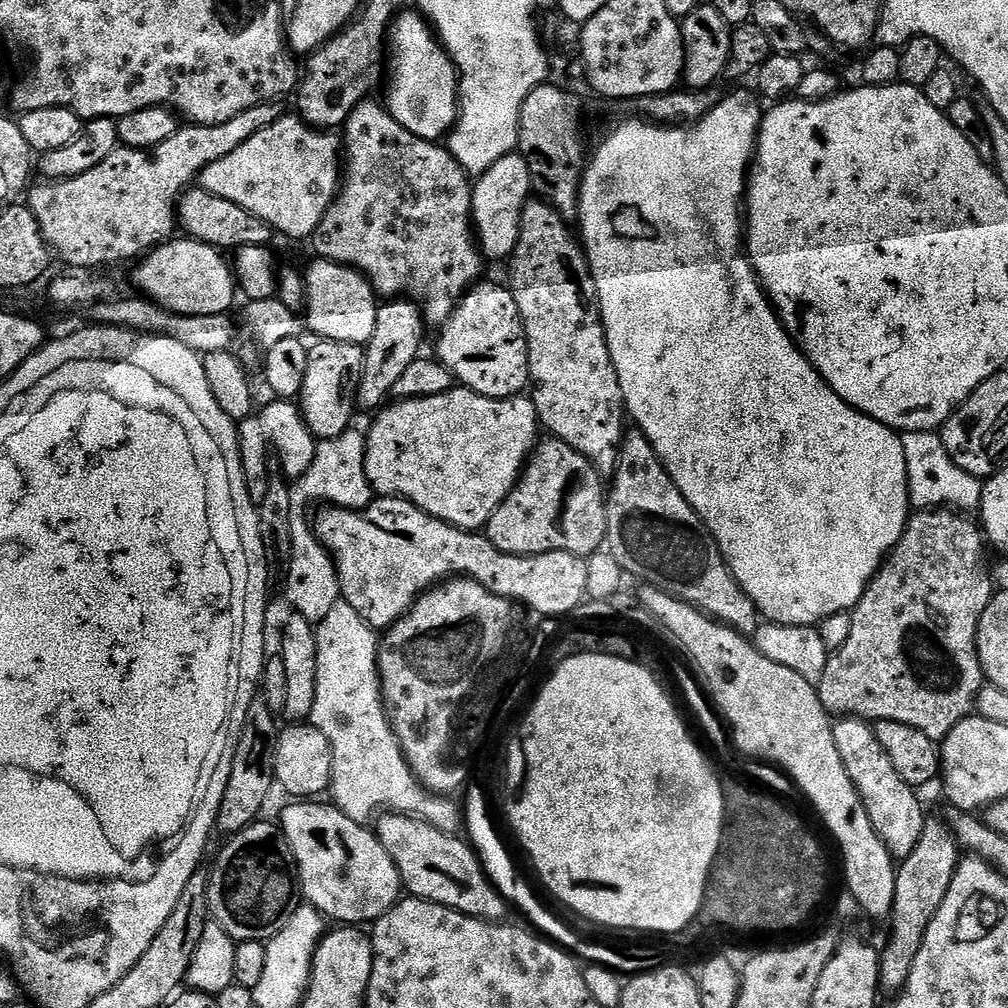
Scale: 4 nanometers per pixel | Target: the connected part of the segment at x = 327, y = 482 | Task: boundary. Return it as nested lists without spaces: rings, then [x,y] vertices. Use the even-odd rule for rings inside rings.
[[[349,428],[338,438],[319,441],[314,461],[305,467],[303,478],[295,480],[290,488],[290,570],[282,589],[284,597],[295,613],[317,624],[330,614],[330,609],[340,599],[340,580],[331,552],[317,538],[306,510],[310,503],[333,507],[358,509],[372,503],[374,493],[365,474],[365,446],[367,439],[362,432]]]

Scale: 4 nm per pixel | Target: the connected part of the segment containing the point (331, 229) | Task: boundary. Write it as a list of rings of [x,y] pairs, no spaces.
[[[369,98],[367,100],[363,100],[361,104],[358,106],[354,106],[354,110],[350,114],[350,118],[347,122],[345,122],[342,129],[342,156],[343,156],[343,164],[342,164],[342,183],[340,185],[340,191],[336,193],[336,200],[331,204],[326,210],[326,214],[322,218],[322,222],[317,226],[316,231],[312,233],[310,237],[310,245],[312,244],[312,248],[316,251],[315,255],[322,260],[332,260],[335,264],[347,264],[349,268],[355,268],[356,271],[363,274],[366,279],[368,279],[368,283],[372,285],[372,289],[376,291],[377,297],[380,298],[400,298],[400,297],[408,297],[411,298],[415,303],[420,305],[420,311],[424,313],[424,323],[425,325],[432,326],[432,324],[436,324],[435,326],[443,326],[445,322],[450,318],[450,314],[453,310],[456,309],[456,305],[460,302],[460,297],[464,295],[465,292],[468,291],[469,288],[472,287],[473,284],[477,283],[481,279],[480,276],[484,272],[484,267],[486,267],[486,261],[476,243],[476,237],[474,235],[474,225],[472,220],[472,189],[473,189],[473,181],[470,179],[467,172],[464,171],[464,167],[456,161],[454,157],[452,157],[452,153],[448,151],[447,147],[443,143],[433,142],[431,140],[423,140],[422,138],[418,138],[414,134],[410,134],[410,130],[406,130],[406,126],[402,126],[395,120],[393,116],[388,112],[387,107],[383,103],[375,104],[375,99]]]

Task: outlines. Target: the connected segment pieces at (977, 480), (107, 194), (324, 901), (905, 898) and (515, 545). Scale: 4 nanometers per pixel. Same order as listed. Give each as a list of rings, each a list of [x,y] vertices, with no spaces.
[[[906,432],[900,437],[902,450],[906,450],[906,474],[912,508],[916,510],[940,510],[947,506],[968,514],[979,509],[982,490],[981,477],[962,470],[950,458],[946,446],[936,432]]]
[[[277,98],[267,100],[258,106],[250,106],[250,110],[242,110],[242,114],[238,114],[238,118],[230,118],[230,122],[222,122],[218,126],[206,126],[205,124],[189,123],[187,126],[177,127],[174,134],[170,134],[170,138],[166,138],[166,142],[162,142],[153,148],[126,148],[118,146],[110,154],[110,158],[105,158],[99,166],[94,166],[94,170],[86,170],[86,174],[78,174],[78,178],[66,178],[65,180],[45,180],[41,179],[40,184],[33,183],[27,189],[26,206],[31,210],[34,218],[40,227],[40,233],[44,235],[44,243],[64,264],[69,264],[72,270],[98,270],[102,264],[124,264],[127,260],[131,262],[139,261],[148,255],[152,249],[157,248],[159,244],[165,243],[173,239],[174,233],[178,228],[178,201],[184,195],[189,186],[197,183],[198,177],[202,170],[206,170],[206,166],[210,166],[210,162],[218,162],[222,158],[226,158],[226,154],[230,154],[234,150],[238,150],[238,146],[242,146],[242,142],[246,142],[250,138],[254,138],[254,134],[258,134],[258,130],[266,130],[266,126],[270,126],[274,122],[278,122],[286,115],[284,108],[285,101]]]
[[[292,802],[278,819],[296,859],[303,899],[340,926],[368,926],[381,920],[402,896],[394,858],[386,854],[386,846],[371,827],[346,818],[331,802],[316,803],[320,802]]]
[[[925,819],[922,838],[914,848],[914,854],[899,861],[896,870],[895,904],[890,921],[892,933],[888,936],[888,945],[880,952],[880,986],[885,993],[903,992],[914,958],[918,958],[918,950],[922,950],[922,942],[926,942],[926,930],[930,930],[930,922],[934,922],[934,914],[938,914],[946,890],[950,890],[950,882],[961,859],[962,849],[947,823],[943,819]]]
[[[544,439],[532,449],[520,480],[488,519],[488,541],[515,556],[569,552],[591,557],[605,547],[608,539],[608,502],[605,481],[600,481],[602,473],[566,442]]]

